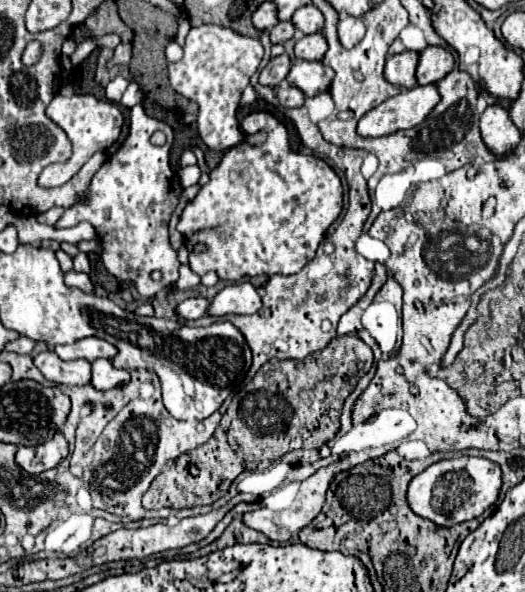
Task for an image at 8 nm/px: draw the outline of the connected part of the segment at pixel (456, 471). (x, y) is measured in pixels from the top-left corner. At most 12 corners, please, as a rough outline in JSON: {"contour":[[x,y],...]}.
{"contour":[[486,458],[440,460],[412,478],[408,504],[438,526],[478,518],[498,498]]}

